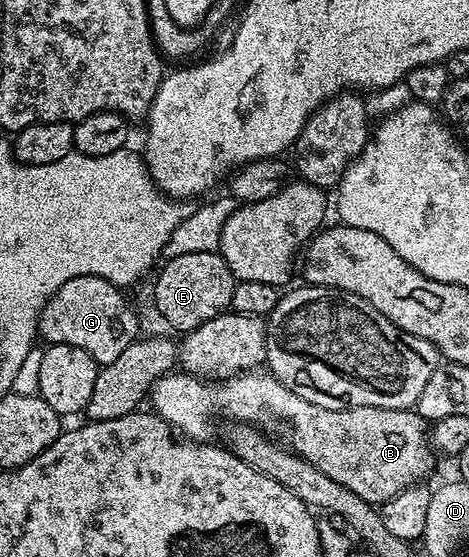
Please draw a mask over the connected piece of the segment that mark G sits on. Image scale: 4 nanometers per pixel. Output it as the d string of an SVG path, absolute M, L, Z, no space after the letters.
M75 276L49 297L37 319L37 333L46 343L58 346L67 344L83 348L96 360L98 367L111 364L119 352L136 342L137 314L124 298L122 287L99 276Z

